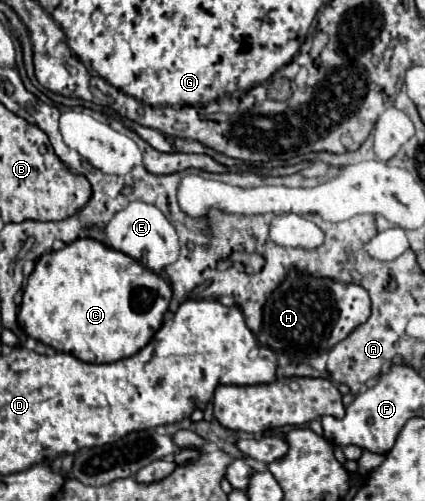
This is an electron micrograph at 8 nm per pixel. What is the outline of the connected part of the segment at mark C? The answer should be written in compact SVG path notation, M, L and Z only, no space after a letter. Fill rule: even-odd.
M77 239L61 251L49 251L37 259L35 271L23 289L19 323L25 333L57 351L75 355L87 363L113 363L143 349L163 325L171 301L171 285L165 277L149 271L133 257L107 247L95 239Z

